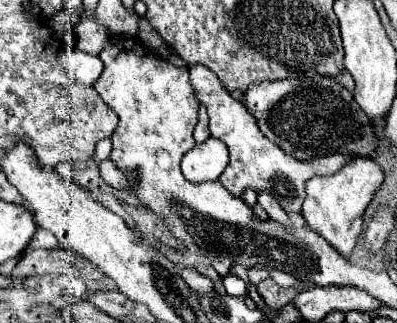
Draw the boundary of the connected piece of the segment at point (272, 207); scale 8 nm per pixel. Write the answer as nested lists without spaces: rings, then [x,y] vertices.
[[[263,193],[263,195],[259,195],[259,197],[257,197],[257,201],[259,201],[259,205],[267,211],[269,219],[273,219],[273,221],[277,221],[277,223],[281,223],[283,227],[291,227],[291,221],[289,221],[287,213],[279,207],[279,203],[273,199],[273,195]]]

